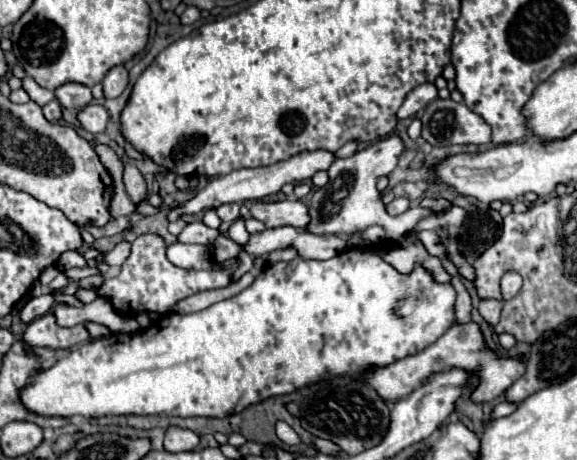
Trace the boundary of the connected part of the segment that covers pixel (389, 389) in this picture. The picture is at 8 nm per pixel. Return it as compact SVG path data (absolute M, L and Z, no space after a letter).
M467 323L467 325L449 327L449 331L443 337L439 337L437 343L429 345L429 349L425 349L413 357L405 357L405 361L395 361L393 365L389 365L385 369L369 371L365 375L365 381L379 395L383 395L385 401L395 403L399 399L405 399L413 389L417 389L417 385L421 385L421 381L425 381L425 377L429 377L429 373L437 373L437 369L451 369L453 365L461 365L461 369L469 369L469 373L481 373L481 381L471 395L473 401L477 401L477 403L493 401L495 397L505 393L507 387L513 385L514 381L521 377L521 373L525 373L525 363L519 357L515 357L515 359L495 357L495 353L485 347L479 327L475 323Z

